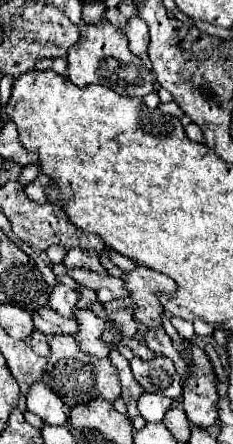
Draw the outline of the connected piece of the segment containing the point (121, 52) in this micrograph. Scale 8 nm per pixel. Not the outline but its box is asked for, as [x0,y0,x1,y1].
[67,21,153,97]

